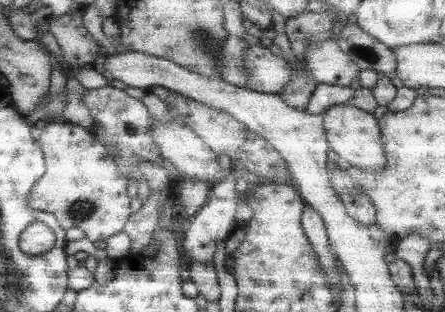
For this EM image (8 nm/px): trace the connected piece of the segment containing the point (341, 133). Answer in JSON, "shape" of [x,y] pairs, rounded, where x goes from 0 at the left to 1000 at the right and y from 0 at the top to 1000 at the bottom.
{"shape":[[[764,333],[730,353],[728,417],[737,436],[742,478],[778,532],[854,554],[870,519],[861,474],[858,413],[852,385],[829,359],[798,337]]]}

